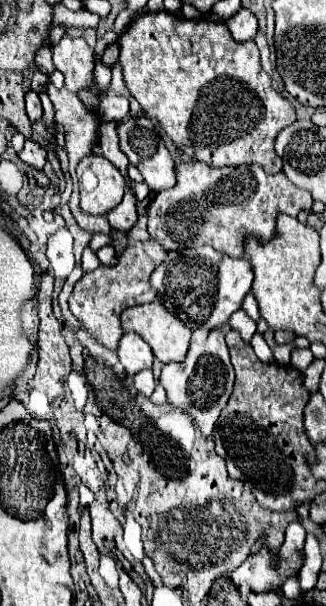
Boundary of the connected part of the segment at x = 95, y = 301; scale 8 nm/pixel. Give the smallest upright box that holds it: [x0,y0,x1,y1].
[69,242,157,350]

